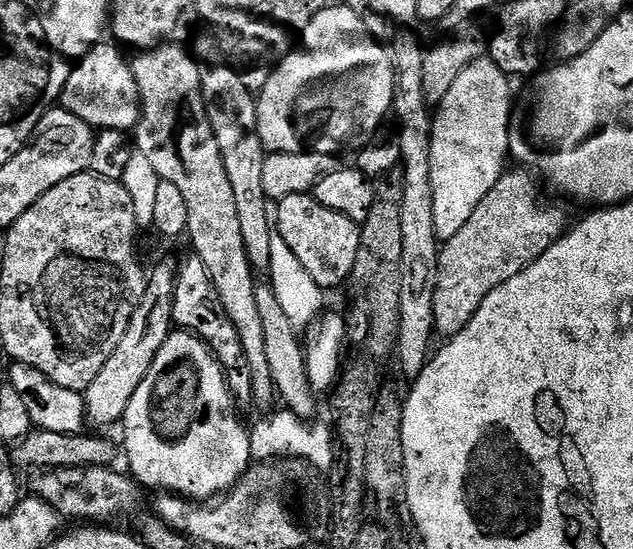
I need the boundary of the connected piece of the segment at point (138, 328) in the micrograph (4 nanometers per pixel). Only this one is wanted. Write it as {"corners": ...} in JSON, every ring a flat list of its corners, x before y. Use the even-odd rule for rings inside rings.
{"corners":[[164,258,156,267,151,267,148,283,142,292,142,300,138,300,138,308,134,308,134,316,130,316,130,324,126,328,126,336,122,336,122,344,114,348,114,356,102,364,102,372,94,376,94,384,83,391,84,409,100,426,112,426,123,419,126,408,134,392,138,392,138,384,146,380,150,368,154,364,154,356,162,349,162,344,174,333,174,288,176,287,177,259]]}

